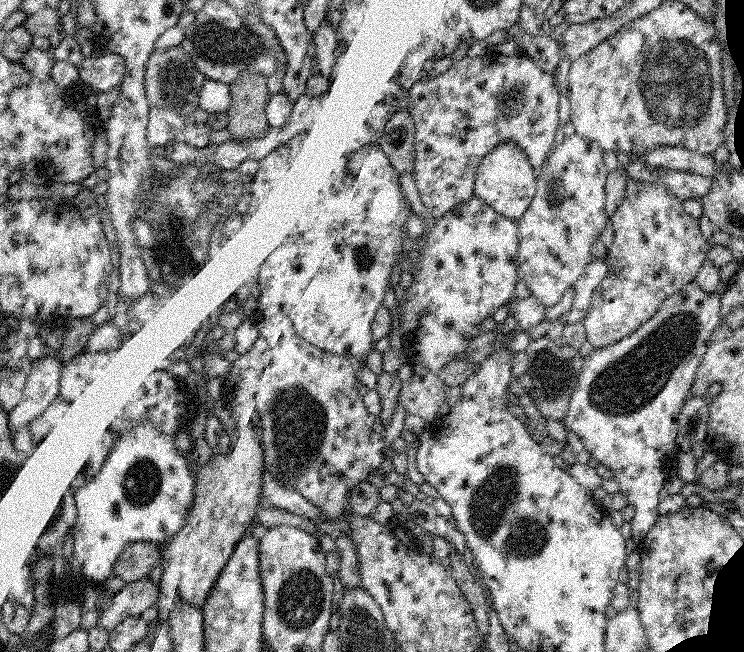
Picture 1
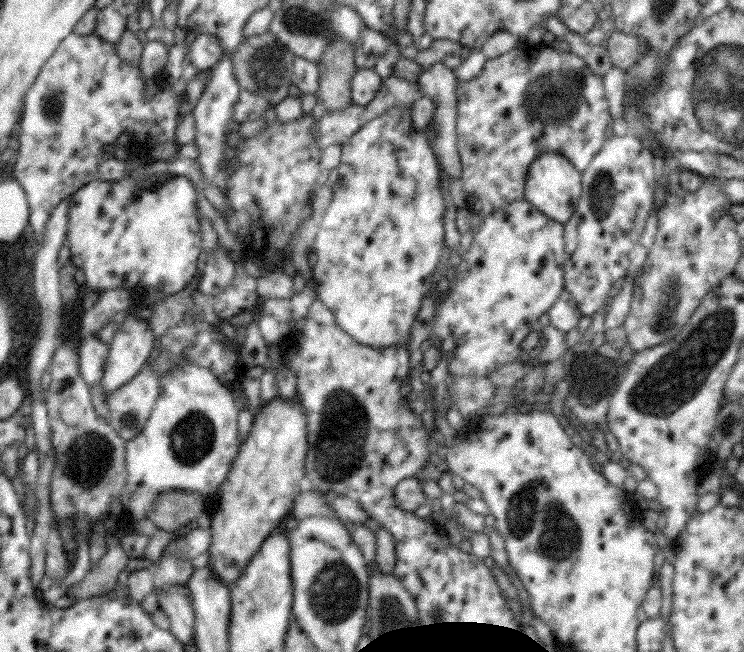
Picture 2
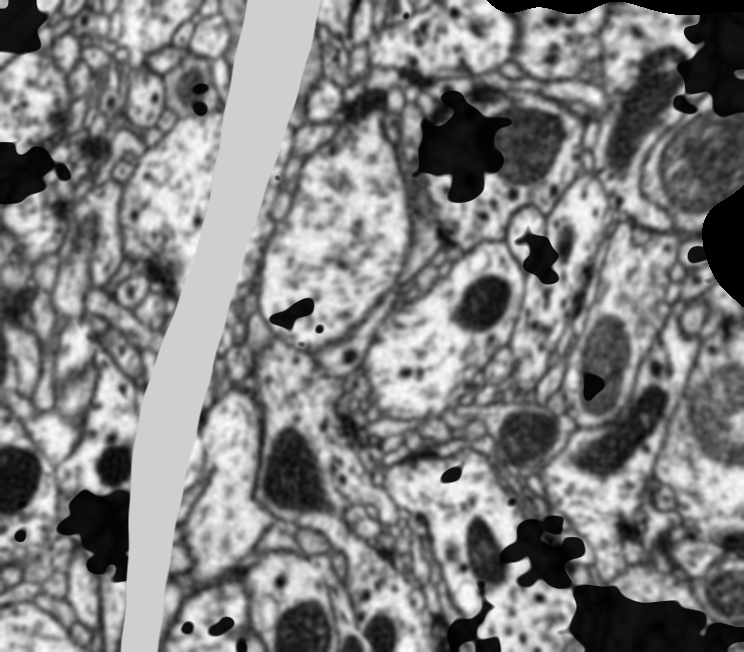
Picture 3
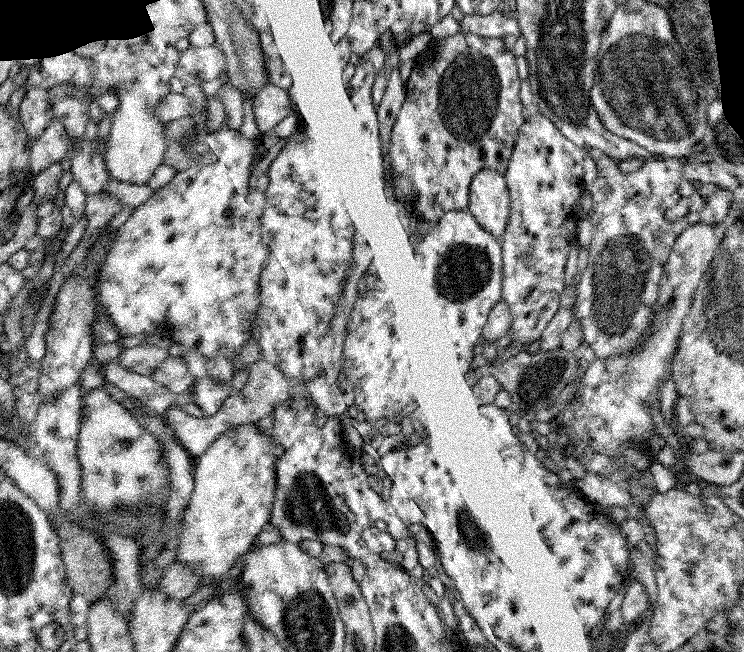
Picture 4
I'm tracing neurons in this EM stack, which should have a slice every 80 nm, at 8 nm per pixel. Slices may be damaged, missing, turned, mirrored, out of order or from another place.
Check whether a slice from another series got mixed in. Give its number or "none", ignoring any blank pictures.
none

